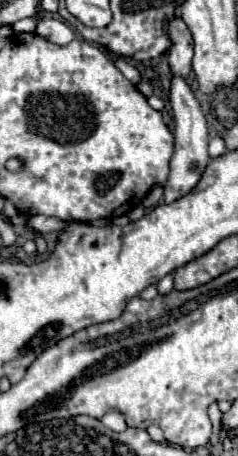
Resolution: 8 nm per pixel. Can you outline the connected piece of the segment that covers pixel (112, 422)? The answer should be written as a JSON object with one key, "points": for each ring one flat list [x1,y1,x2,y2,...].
{"points":[[110,410,110,412,102,418,102,424,108,426,110,430,118,430,118,432,122,432,122,430,126,428,126,420,124,420,124,416,122,416,118,410]]}

